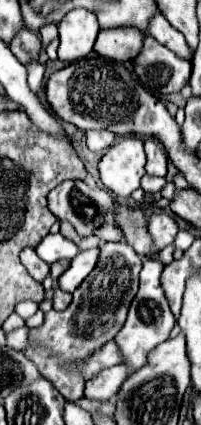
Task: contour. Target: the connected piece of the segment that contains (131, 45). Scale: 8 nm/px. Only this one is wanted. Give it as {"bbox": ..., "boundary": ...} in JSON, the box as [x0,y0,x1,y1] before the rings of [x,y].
{"bbox":[94,26,146,62],"boundary":[[[120,26],[120,28],[108,28],[100,30],[94,50],[110,60],[128,62],[136,56],[136,52],[142,50],[146,34],[142,30],[136,30],[134,26]]]}

